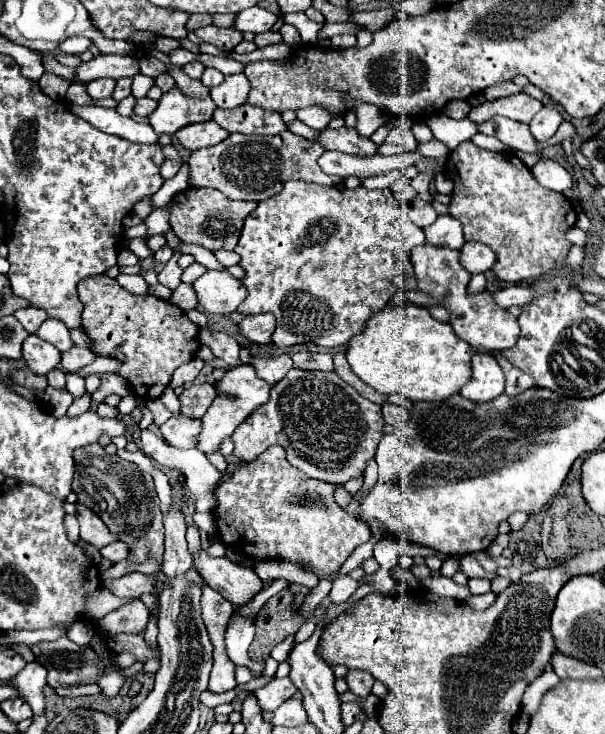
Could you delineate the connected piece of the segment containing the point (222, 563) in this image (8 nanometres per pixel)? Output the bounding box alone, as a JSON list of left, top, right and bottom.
[190,549,262,607]

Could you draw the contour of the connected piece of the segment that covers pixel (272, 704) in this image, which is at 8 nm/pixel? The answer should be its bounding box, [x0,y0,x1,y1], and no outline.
[254,677,296,711]

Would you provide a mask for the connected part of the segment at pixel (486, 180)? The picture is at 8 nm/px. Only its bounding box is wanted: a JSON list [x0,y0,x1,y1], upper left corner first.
[446,141,576,283]

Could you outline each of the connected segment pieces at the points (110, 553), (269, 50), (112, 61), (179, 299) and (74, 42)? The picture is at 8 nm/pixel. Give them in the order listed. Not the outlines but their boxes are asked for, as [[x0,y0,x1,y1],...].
[[100,541,128,563],[228,43,292,63],[76,55,140,83],[170,283,196,311],[60,37,90,55]]

